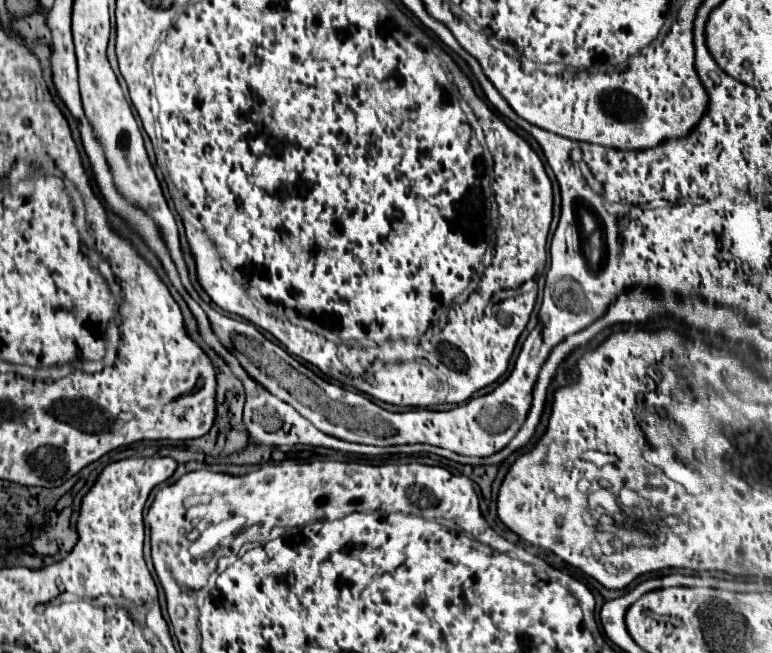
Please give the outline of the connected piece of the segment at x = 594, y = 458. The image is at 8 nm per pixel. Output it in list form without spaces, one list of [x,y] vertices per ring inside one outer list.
[[[588,450],[584,452],[584,458],[588,458],[590,462],[594,462],[596,466],[606,466],[606,464],[614,464],[618,458],[612,456],[612,454],[602,454],[602,452],[594,452],[594,450]]]

